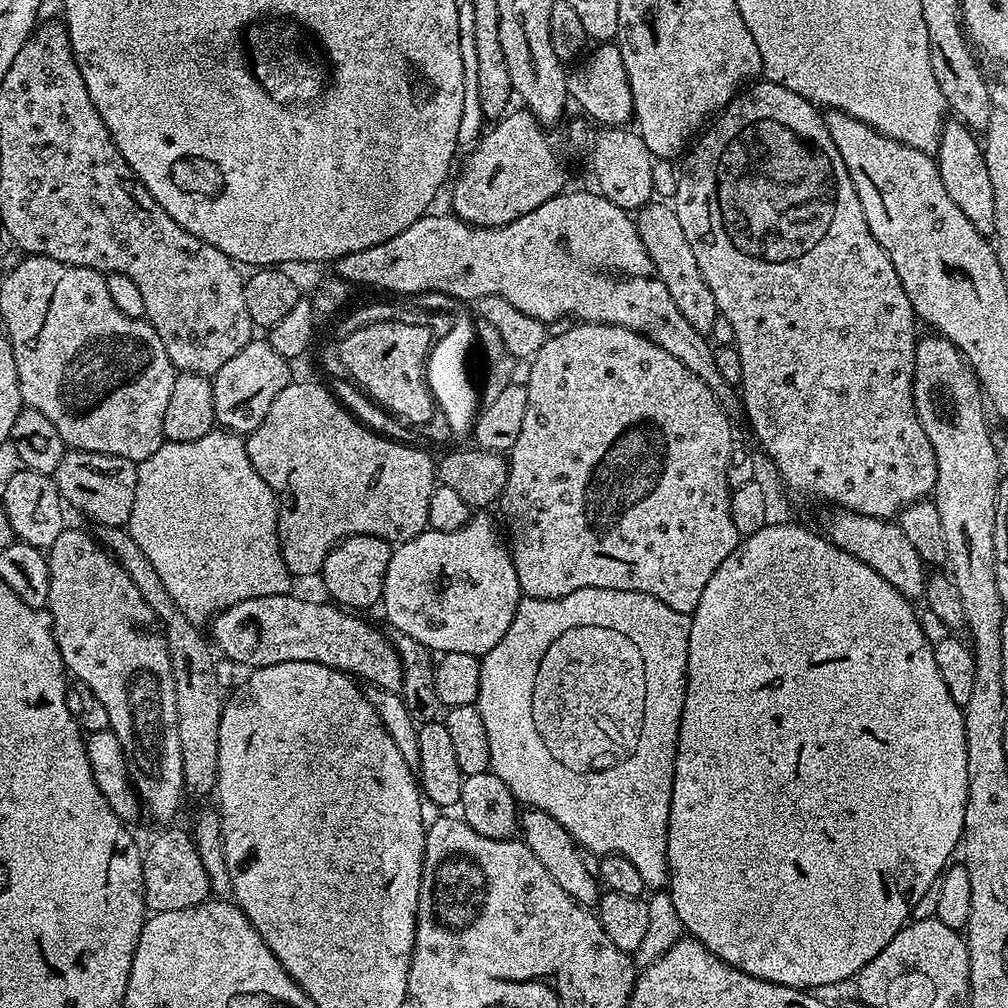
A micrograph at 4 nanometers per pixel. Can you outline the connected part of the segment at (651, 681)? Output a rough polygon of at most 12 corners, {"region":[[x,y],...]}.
{"region":[[524,598],[491,772],[668,886],[689,613]]}

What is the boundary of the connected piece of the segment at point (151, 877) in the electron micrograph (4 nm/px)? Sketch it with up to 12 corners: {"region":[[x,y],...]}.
{"region":[[172,827],[142,852],[149,913],[212,891],[196,841]]}

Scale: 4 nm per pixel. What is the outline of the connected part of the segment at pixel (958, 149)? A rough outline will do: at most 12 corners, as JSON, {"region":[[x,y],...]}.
{"region":[[945,123],[934,156],[942,186],[974,230],[996,231],[977,133]]}

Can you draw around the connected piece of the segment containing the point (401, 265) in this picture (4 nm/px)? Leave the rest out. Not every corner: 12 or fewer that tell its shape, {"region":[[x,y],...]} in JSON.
{"region":[[565,190],[497,228],[425,214],[334,272],[629,328],[742,404],[635,219]]}

